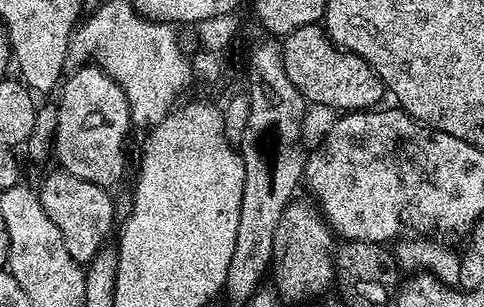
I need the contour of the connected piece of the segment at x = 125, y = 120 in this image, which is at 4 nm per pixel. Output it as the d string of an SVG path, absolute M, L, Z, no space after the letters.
M82 66L72 75L64 81L61 101L55 104L58 112L55 160L75 178L110 186L125 172L125 139L131 129L129 100L102 68Z

